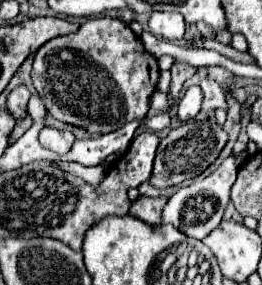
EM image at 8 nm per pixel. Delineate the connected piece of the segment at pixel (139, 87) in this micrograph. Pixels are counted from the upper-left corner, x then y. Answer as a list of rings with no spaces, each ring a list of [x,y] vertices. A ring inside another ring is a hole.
[[[95,17],[83,23],[77,33],[55,37],[39,47],[31,79],[55,119],[105,135],[131,121],[145,119],[149,97],[157,89],[159,67],[125,21]]]

